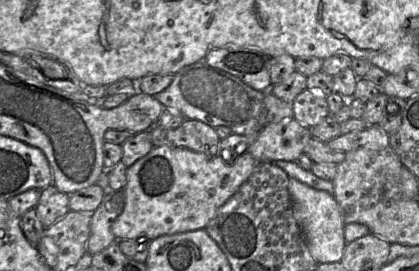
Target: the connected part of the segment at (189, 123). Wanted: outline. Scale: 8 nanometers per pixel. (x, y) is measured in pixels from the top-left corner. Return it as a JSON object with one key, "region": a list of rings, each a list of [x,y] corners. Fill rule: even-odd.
{"region":[[[186,119],[177,128],[164,129],[154,125],[147,131],[150,131],[155,147],[162,145],[184,147],[208,156],[219,155],[221,139],[213,127],[202,121]]]}

